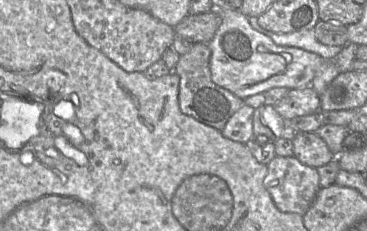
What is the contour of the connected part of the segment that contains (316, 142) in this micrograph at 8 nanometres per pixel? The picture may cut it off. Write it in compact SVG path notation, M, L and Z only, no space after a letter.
M298 132L292 142L293 156L304 165L318 168L336 158L325 141L314 132Z

